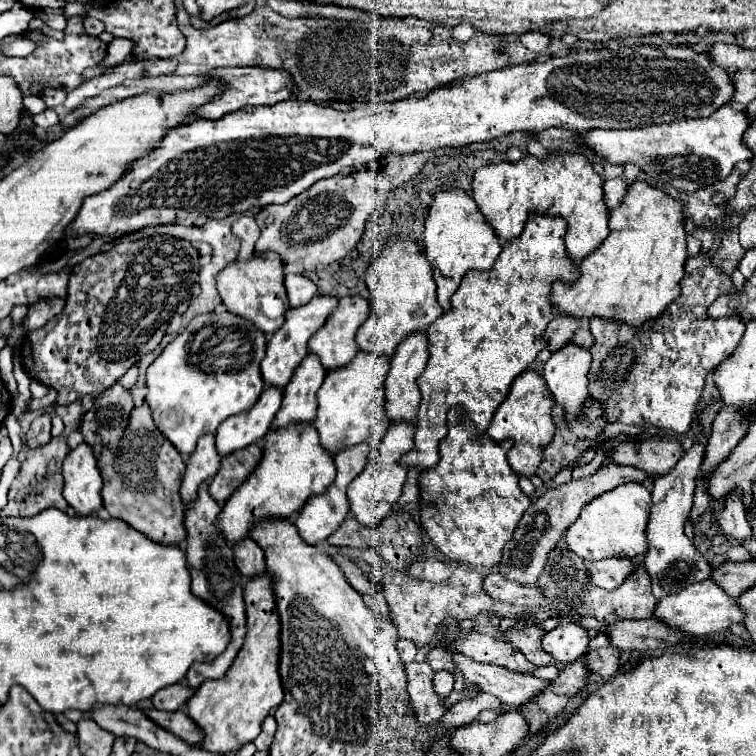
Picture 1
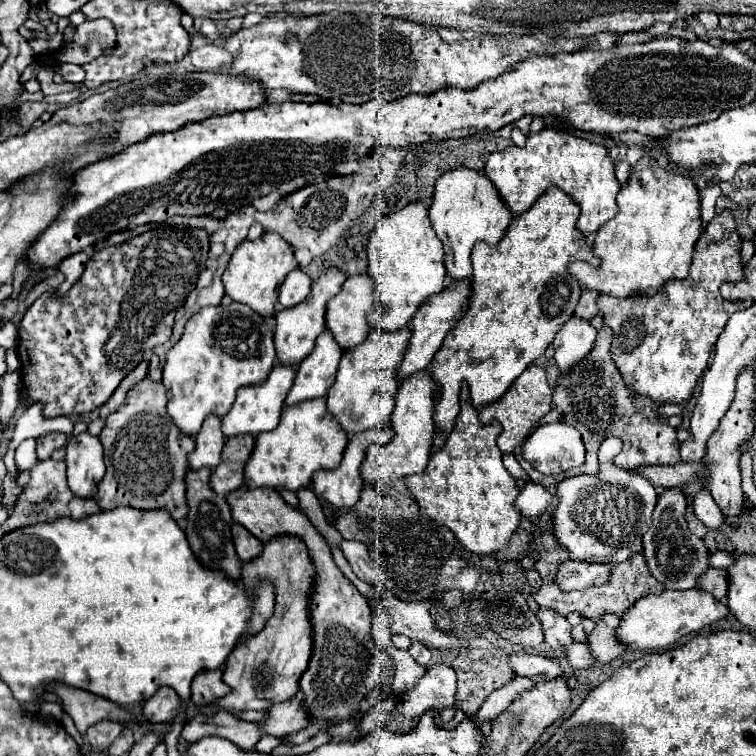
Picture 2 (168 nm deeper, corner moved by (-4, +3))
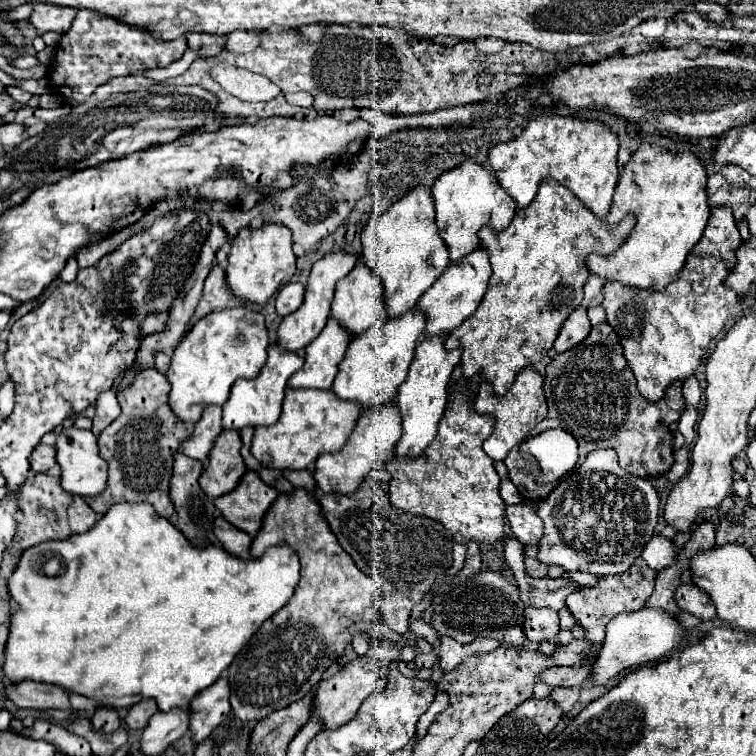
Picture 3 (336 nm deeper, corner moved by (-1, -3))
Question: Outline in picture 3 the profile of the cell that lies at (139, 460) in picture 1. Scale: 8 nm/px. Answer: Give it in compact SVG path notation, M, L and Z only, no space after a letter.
M143 369L135 375L131 385L117 393L121 415L99 435L99 453L109 465L107 489L95 497L85 497L85 503L99 515L107 513L115 505L115 489L123 491L123 499L129 503L141 503L143 497L157 509L161 517L175 513L169 499L169 479L173 467L173 453L181 441L189 437L187 425L171 411L169 399L171 385L157 369Z

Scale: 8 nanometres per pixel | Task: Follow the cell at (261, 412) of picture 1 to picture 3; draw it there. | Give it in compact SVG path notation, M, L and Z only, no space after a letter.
M271 345L267 349L267 363L259 371L255 379L237 379L231 387L231 397L223 405L223 427L225 429L243 429L247 425L261 427L273 425L281 415L281 401L285 395L285 387L289 377L303 367L303 357L295 351L287 351L281 345Z

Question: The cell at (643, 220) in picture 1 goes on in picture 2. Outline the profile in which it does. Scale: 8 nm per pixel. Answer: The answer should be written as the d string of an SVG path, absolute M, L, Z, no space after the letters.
M640 159L638 165L630 171L630 179L626 185L622 185L618 193L618 215L610 219L608 223L598 229L592 251L600 259L600 266L594 267L586 262L578 261L568 265L567 272L582 289L600 291L612 297L626 299L630 295L640 293L642 289L660 289L670 279L684 279L688 277L690 261L694 243L700 237L700 201L698 201L698 189L690 177L684 177L680 173L668 171L660 167L654 159Z

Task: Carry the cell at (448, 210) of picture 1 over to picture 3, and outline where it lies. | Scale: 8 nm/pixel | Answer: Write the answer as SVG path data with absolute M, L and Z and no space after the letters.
M471 159L439 175L431 187L431 193L435 199L439 235L449 247L451 261L463 259L469 251L473 251L479 245L477 233L485 223L501 231L511 223L517 211L517 203L505 189L501 189L495 175Z

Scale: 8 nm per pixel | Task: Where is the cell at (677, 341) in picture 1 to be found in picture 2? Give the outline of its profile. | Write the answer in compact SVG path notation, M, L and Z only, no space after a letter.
M724 211L722 215L716 215L708 223L704 233L696 241L690 273L686 279L668 281L664 287L660 287L652 295L636 295L636 297L628 297L628 299L616 299L616 297L608 297L608 295L598 297L598 309L600 309L600 315L604 317L604 325L608 325L612 329L610 353L612 353L612 359L628 389L632 389L638 395L650 397L652 401L658 401L658 403L680 405L692 397L696 381L702 377L702 373L708 365L710 353L712 353L720 333L724 331L728 317L734 311L740 311L744 307L744 303L730 303L730 301L722 299L720 289L718 289L726 281L734 283L744 277L738 243L740 243L740 235L736 231L736 223L734 223L730 211Z

